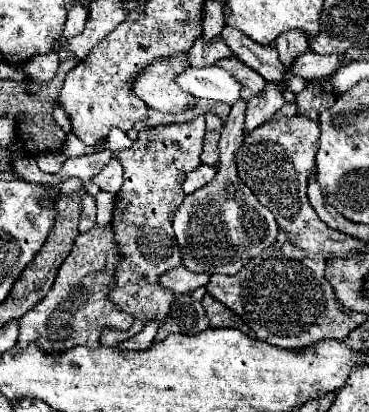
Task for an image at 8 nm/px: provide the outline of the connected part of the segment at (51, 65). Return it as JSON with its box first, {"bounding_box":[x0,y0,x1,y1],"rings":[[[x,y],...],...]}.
{"bounding_box":[22,54,58,82],"rings":[[[40,54],[30,58],[28,62],[22,64],[22,70],[26,72],[26,76],[30,76],[36,82],[50,82],[50,78],[54,78],[54,74],[58,72],[58,54]]]}

